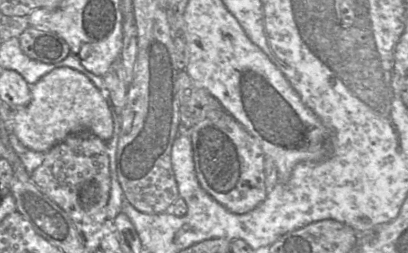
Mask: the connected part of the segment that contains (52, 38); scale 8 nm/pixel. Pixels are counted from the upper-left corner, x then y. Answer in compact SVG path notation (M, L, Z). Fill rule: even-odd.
M29 25L19 36L21 50L31 59L54 64L70 54L67 42L56 33Z

